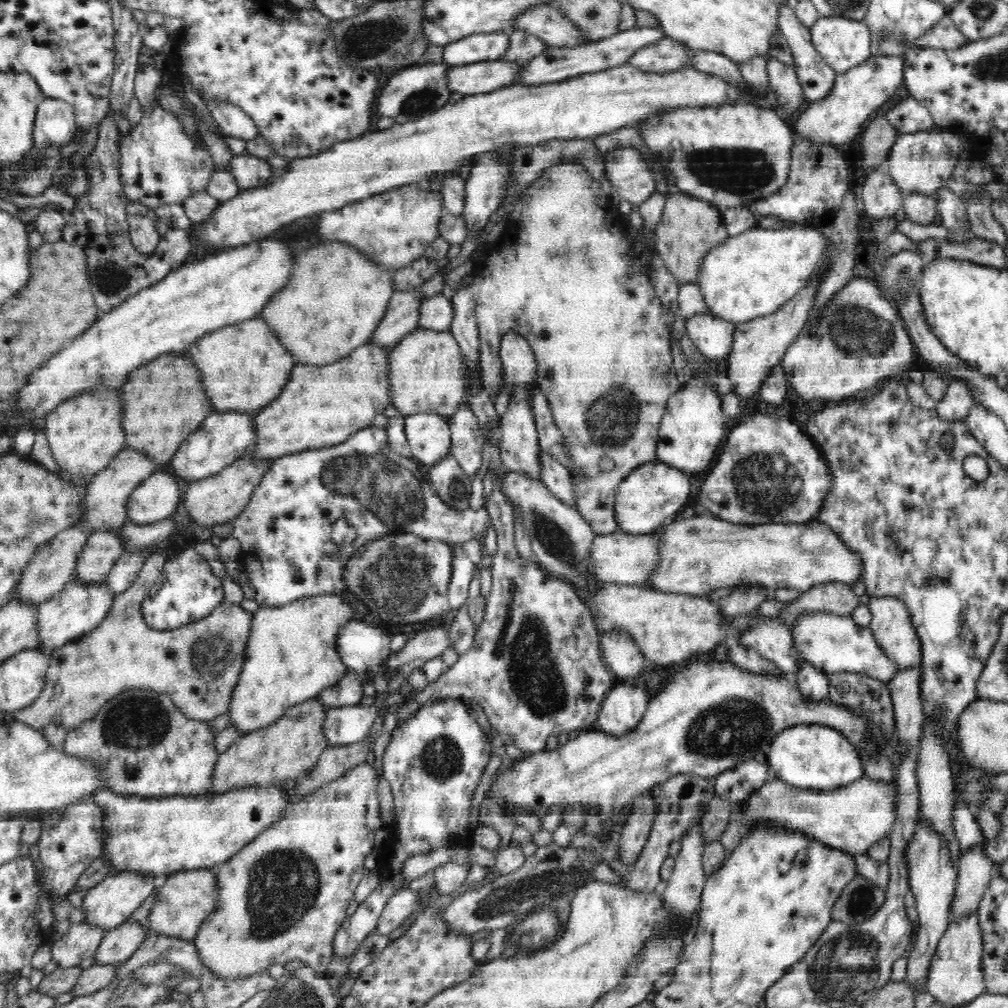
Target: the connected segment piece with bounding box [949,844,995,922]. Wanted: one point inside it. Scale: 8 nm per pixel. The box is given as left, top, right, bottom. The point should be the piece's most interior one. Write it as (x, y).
(975, 870)

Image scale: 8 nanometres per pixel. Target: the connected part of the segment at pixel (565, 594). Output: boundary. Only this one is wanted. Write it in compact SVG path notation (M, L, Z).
M501 466L488 472L493 473L493 490L491 494L485 499L485 507L490 515L491 526L496 531L497 549L493 555L492 578L491 578L491 592L486 598L486 610L484 622L475 632L475 640L472 648L466 654L460 656L458 662L451 667L444 669L443 673L434 682L429 682L422 691L414 691L406 702L399 706L398 725L403 725L404 722L412 718L412 714L420 712L422 705L427 705L432 701L442 701L443 698L448 699L471 699L476 700L476 704L480 704L484 709L488 721L491 726L498 731L504 744L514 744L518 750L523 753L536 753L539 750L546 748L546 740L552 734L562 734L562 732L570 732L570 730L580 730L580 728L588 728L597 720L598 712L603 705L604 697L607 696L609 690L615 683L614 676L611 674L606 664L604 664L601 656L601 635L598 633L597 623L594 622L593 615L590 614L589 606L586 604L583 595L579 593L571 584L568 584L562 578L557 578L548 573L545 568L541 568L538 564L530 564L528 560L520 557L515 547L515 532L514 532L514 510L512 505L508 502L508 497L504 496L504 487L502 487L503 469Z

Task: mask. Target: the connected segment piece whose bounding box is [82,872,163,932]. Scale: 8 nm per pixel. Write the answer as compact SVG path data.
M132 872L110 873L85 894L82 908L87 910L87 915L83 922L88 925L100 925L104 932L114 929L130 918L138 906L162 885L163 879L156 877L144 877Z

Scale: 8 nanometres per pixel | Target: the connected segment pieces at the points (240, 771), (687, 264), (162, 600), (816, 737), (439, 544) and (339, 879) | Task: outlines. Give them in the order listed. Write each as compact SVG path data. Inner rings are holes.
M318 696L292 706L272 725L239 736L216 761L212 774L212 786L208 793L228 793L234 789L267 788L276 785L283 788L307 776L320 755L328 747L323 725L329 709Z
M669 193L667 196L661 220L655 230L657 241L655 250L678 284L697 284L703 258L712 249L728 240L729 235L720 216L721 213L714 205L688 196L688 193Z
M192 547L182 550L176 557L165 562L162 575L149 588L141 613L150 629L174 630L200 621L211 614L223 601L222 578L214 576L210 564Z
M823 725L792 726L778 733L765 753L772 774L786 784L804 790L844 788L864 774L862 754L840 731Z
M414 533L385 534L380 542L372 542L368 550L360 550L352 562L348 562L348 591L358 603L370 608L372 614L376 614L382 620L400 620L404 624L410 622L424 622L432 620L436 616L442 616L449 612L448 584L452 580L454 570L454 550L451 545L436 539L422 538Z
M366 761L357 764L354 768L348 769L340 778L327 782L324 786L302 797L298 802L289 803L287 807L288 816L286 818L282 817L280 820L273 822L252 842L244 845L234 858L230 858L230 861L222 866L212 868L215 872L215 892L217 892L215 894L215 904L217 905L211 915L199 926L196 936L193 938L193 943L204 966L208 967L217 977L228 980L236 980L238 977L250 977L252 973L256 974L267 970L272 964L284 965L294 959L302 961L308 968L314 969L319 975L323 975L326 972L326 968L328 968L328 964L330 964L334 955L334 949L332 948L333 938L337 930L348 918L348 906L350 906L350 902L354 898L358 883L366 872L363 863L366 856L374 849L374 834L379 828L385 827L382 819L380 819L377 784L376 770L373 765Z

